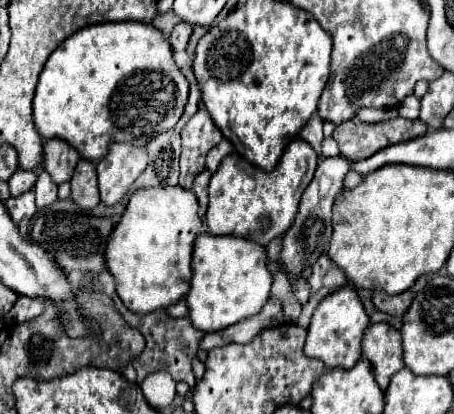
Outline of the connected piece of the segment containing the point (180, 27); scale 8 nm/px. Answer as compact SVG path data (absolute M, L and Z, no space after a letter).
M188 22L176 24L174 30L172 30L172 34L170 34L170 46L172 46L172 50L186 50L190 34L192 34L192 26L188 26Z

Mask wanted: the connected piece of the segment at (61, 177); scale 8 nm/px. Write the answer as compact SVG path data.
M54 138L44 144L44 170L52 176L56 184L68 182L72 178L78 160L80 154L64 140Z

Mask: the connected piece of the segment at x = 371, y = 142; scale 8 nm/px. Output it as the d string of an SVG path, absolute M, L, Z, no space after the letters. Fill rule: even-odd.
M394 118L378 124L364 124L360 120L344 122L342 126L336 126L332 138L338 142L342 156L358 162L364 160L378 150L406 142L418 136L426 134L426 124L420 120L406 120L406 118Z

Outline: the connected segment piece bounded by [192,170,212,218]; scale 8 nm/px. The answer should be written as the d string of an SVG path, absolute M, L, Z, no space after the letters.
M210 170L200 172L200 174L196 176L196 180L194 180L194 186L192 186L192 192L196 194L198 204L200 204L200 208L198 208L200 218L204 218L206 208L208 208L208 182L210 182L210 176L212 176Z

